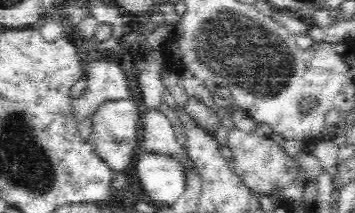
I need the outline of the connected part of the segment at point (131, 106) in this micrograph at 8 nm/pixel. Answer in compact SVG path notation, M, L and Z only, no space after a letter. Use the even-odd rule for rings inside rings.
M126 99L126 101L108 101L104 107L100 107L92 115L90 143L96 147L96 153L114 171L126 171L134 161L134 153L138 151L136 149L138 129L140 129L140 103L134 103L130 99Z

